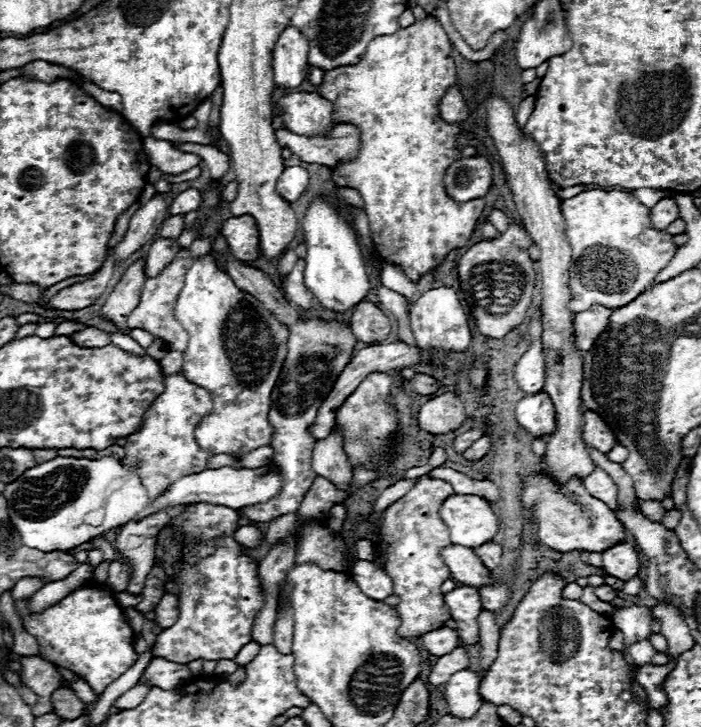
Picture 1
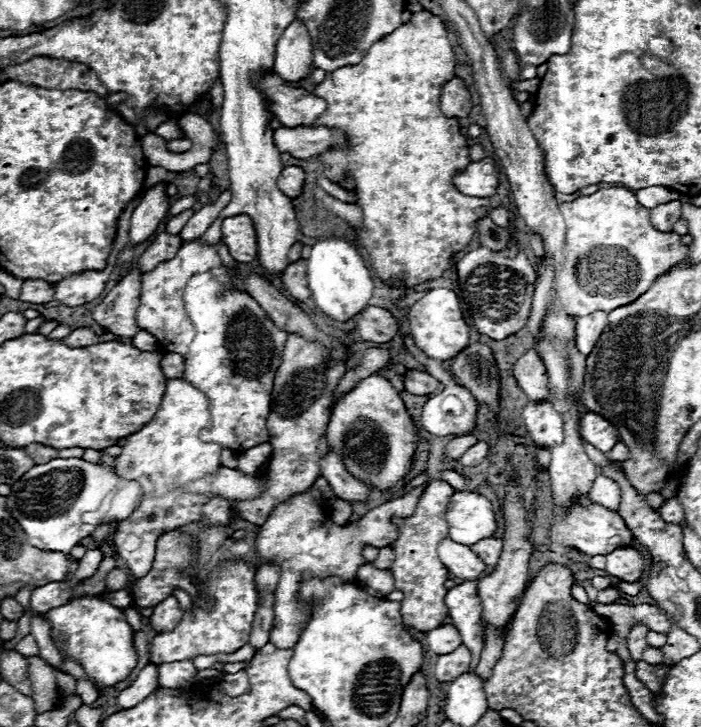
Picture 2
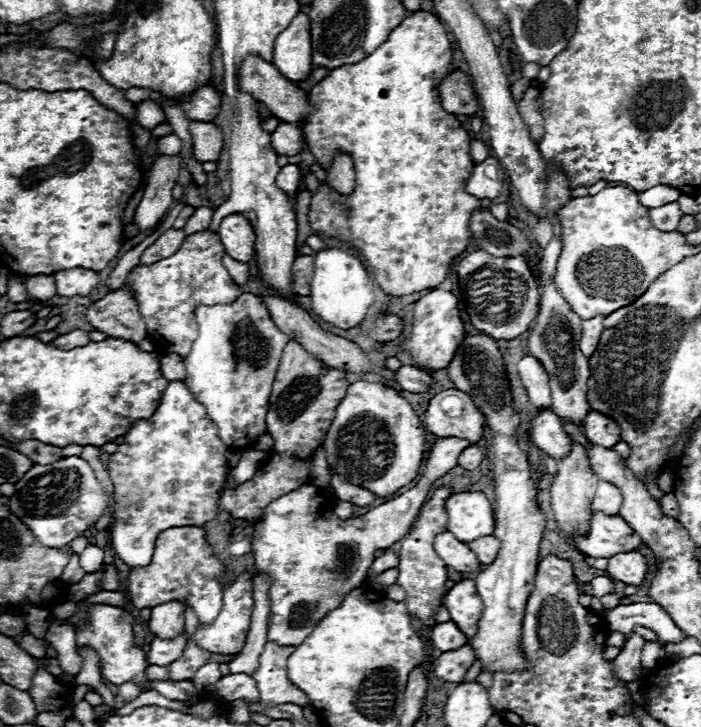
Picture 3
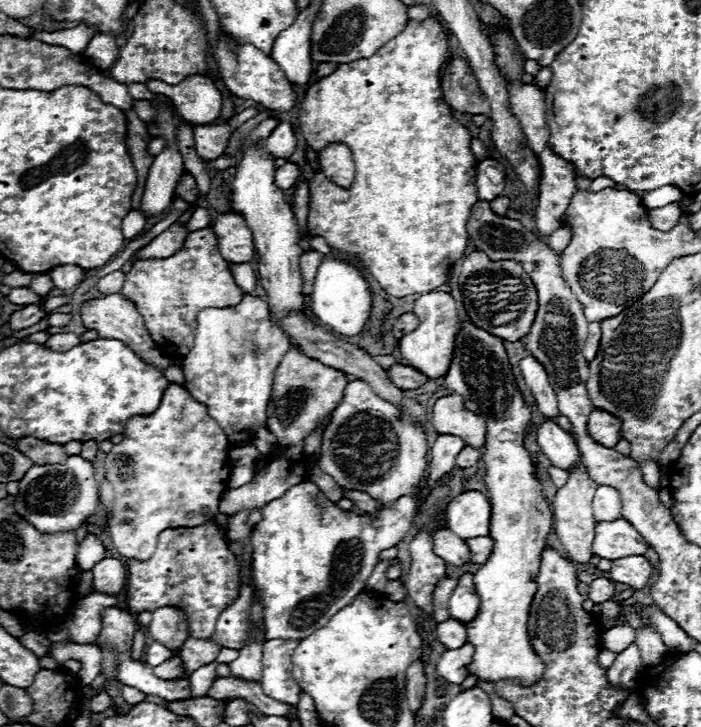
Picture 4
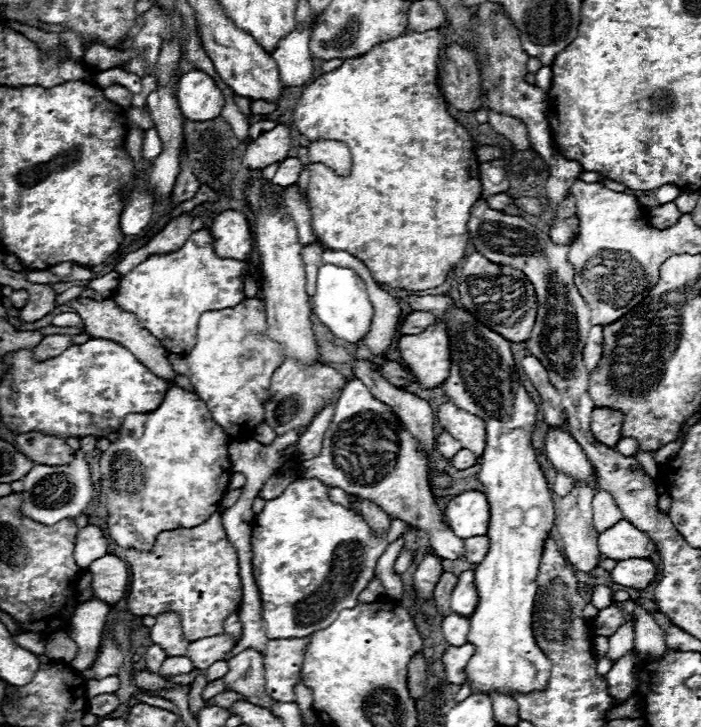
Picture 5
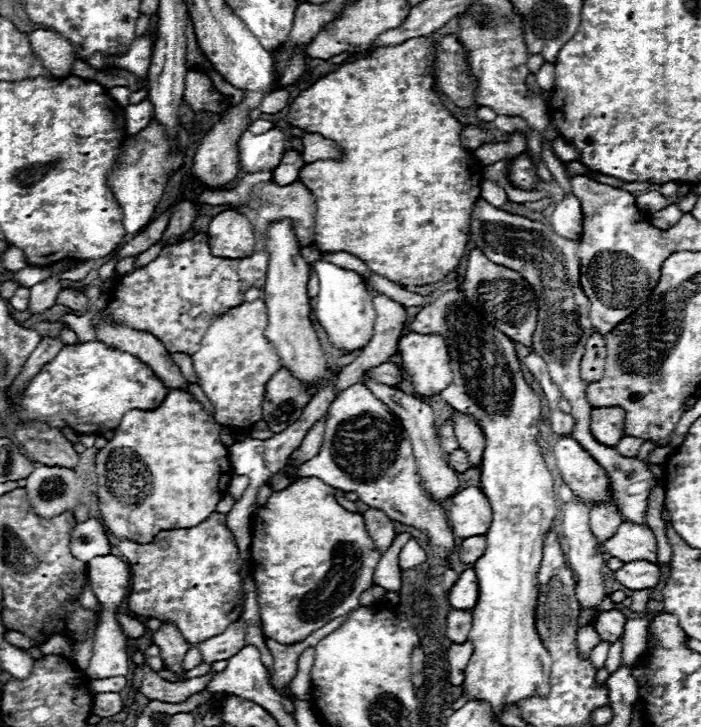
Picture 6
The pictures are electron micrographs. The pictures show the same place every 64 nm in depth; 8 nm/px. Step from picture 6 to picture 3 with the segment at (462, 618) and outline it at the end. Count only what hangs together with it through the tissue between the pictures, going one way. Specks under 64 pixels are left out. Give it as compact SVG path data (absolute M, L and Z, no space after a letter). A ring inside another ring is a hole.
M450 620L450 622L444 622L444 624L436 624L434 630L432 630L432 644L442 650L442 652L448 652L448 650L458 650L460 646L464 646L468 640L464 636L464 632Z

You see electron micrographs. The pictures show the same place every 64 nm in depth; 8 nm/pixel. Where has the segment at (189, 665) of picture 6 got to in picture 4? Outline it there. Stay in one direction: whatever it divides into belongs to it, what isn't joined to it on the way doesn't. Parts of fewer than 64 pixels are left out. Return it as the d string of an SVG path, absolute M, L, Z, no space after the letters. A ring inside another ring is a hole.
M180 656L170 658L168 662L162 662L160 666L156 666L154 674L162 680L176 680L176 678L184 676L184 662L182 662Z

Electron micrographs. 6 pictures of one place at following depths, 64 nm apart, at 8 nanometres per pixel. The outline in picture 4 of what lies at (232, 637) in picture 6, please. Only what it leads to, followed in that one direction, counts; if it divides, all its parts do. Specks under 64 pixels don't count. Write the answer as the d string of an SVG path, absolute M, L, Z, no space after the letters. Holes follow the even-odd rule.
M188 638L184 642L184 648L180 652L184 666L186 666L186 676L190 676L194 670L198 670L200 666L206 666L210 662L216 660L216 656L220 654L222 646L218 646L212 640L196 640L196 638Z

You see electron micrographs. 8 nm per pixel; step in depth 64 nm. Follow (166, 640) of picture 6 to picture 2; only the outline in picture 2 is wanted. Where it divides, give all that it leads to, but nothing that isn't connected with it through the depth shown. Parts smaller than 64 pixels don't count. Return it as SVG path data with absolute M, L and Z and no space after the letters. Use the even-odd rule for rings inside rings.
M170 596L154 608L154 612L150 616L150 626L158 634L164 634L164 632L172 632L180 624L180 620L182 620L180 604L174 596Z

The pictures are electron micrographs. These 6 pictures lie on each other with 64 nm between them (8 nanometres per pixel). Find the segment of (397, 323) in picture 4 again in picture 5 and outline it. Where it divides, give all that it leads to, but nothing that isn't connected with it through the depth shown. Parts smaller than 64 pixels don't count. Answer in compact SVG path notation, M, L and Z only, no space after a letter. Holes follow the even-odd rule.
M412 312L404 320L404 324L400 328L400 334L420 334L422 328L428 328L432 322L436 322L432 312Z

